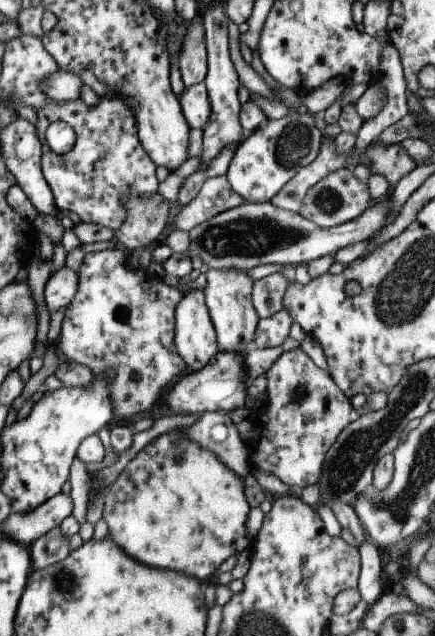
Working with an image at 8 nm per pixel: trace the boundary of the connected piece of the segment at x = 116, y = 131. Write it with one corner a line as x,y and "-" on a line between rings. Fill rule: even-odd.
107,87
104,96
99,97
96,106
88,106
80,99
55,103
47,103
36,113
35,133
41,144
41,173
50,187
54,204
58,210
74,212
82,223
92,223
105,226
115,231
124,222
125,212
119,201
120,195
149,195
157,190
154,177
155,164
150,160
146,151
140,146
137,137
135,120
129,106
117,96
116,91
-
62,121
74,131
75,141
72,148
64,155
49,154
46,151
45,130
48,124

